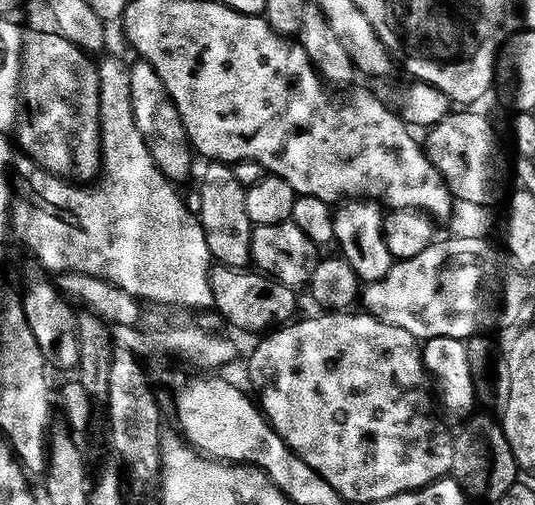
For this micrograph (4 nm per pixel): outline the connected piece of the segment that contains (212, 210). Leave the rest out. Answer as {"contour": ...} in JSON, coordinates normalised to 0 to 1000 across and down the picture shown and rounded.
{"contour":[[[407,319],[385,325],[372,354],[372,414],[368,428],[381,453],[391,501],[404,523],[421,529],[460,531],[469,521],[469,451],[473,444],[458,422],[454,392],[462,372],[443,358],[437,329]]]}

